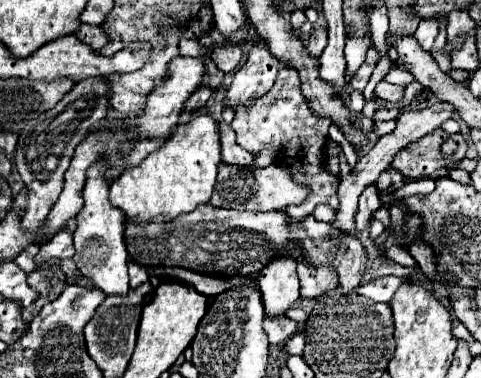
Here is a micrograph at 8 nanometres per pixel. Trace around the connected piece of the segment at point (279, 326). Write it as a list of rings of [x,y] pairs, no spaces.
[[[266,317],[264,319],[264,331],[268,335],[268,341],[278,345],[286,343],[298,329],[298,323],[288,317]]]

